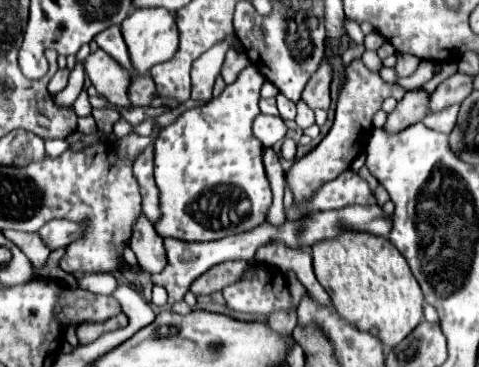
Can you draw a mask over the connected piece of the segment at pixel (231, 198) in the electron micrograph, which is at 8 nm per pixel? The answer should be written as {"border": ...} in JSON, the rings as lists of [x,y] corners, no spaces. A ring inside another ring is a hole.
{"border":[[[248,65],[238,75],[236,83],[226,85],[222,95],[210,99],[206,105],[200,105],[200,107],[184,111],[172,125],[162,129],[160,137],[154,141],[154,179],[156,179],[158,191],[160,191],[160,217],[154,223],[154,229],[156,229],[158,235],[162,235],[162,237],[178,237],[178,239],[184,239],[184,241],[190,241],[190,239],[192,241],[212,241],[212,239],[222,239],[222,237],[226,237],[230,233],[250,231],[250,229],[262,225],[262,221],[266,221],[266,213],[268,213],[268,209],[272,205],[272,191],[270,191],[270,183],[268,183],[268,177],[266,177],[266,171],[264,171],[264,165],[262,165],[262,149],[264,147],[252,133],[252,121],[260,113],[258,99],[260,99],[262,83],[264,83],[264,77],[258,73],[258,69],[254,69],[254,65]]]}

